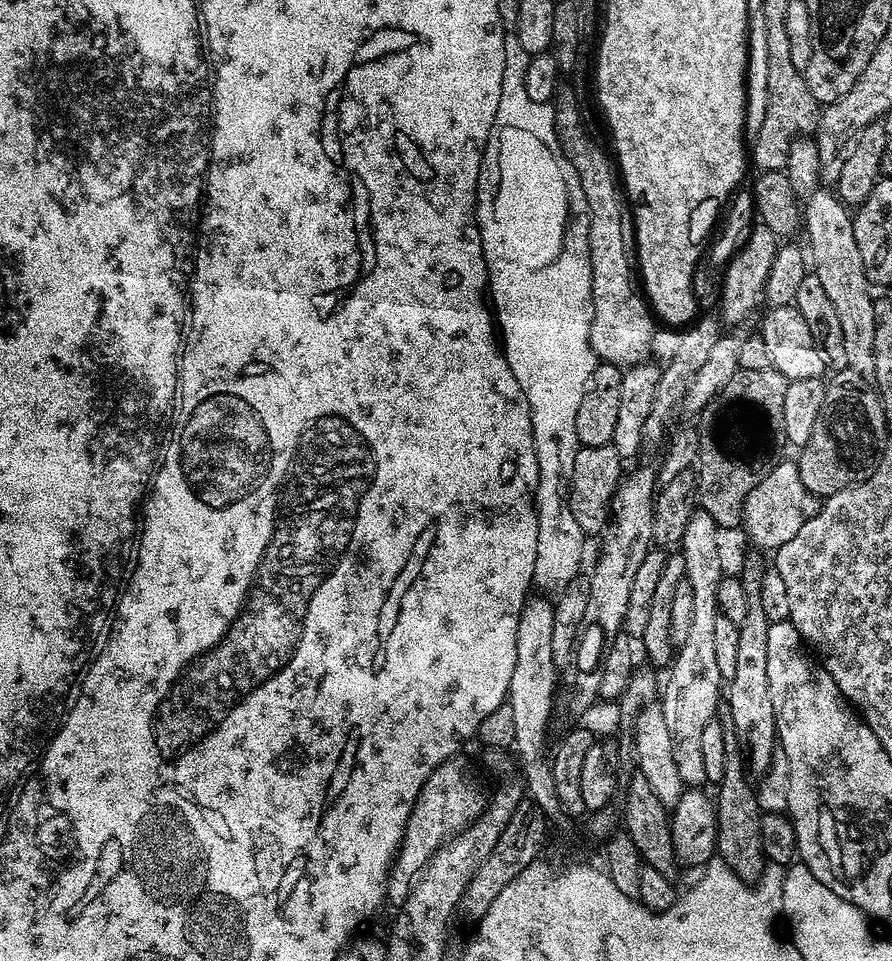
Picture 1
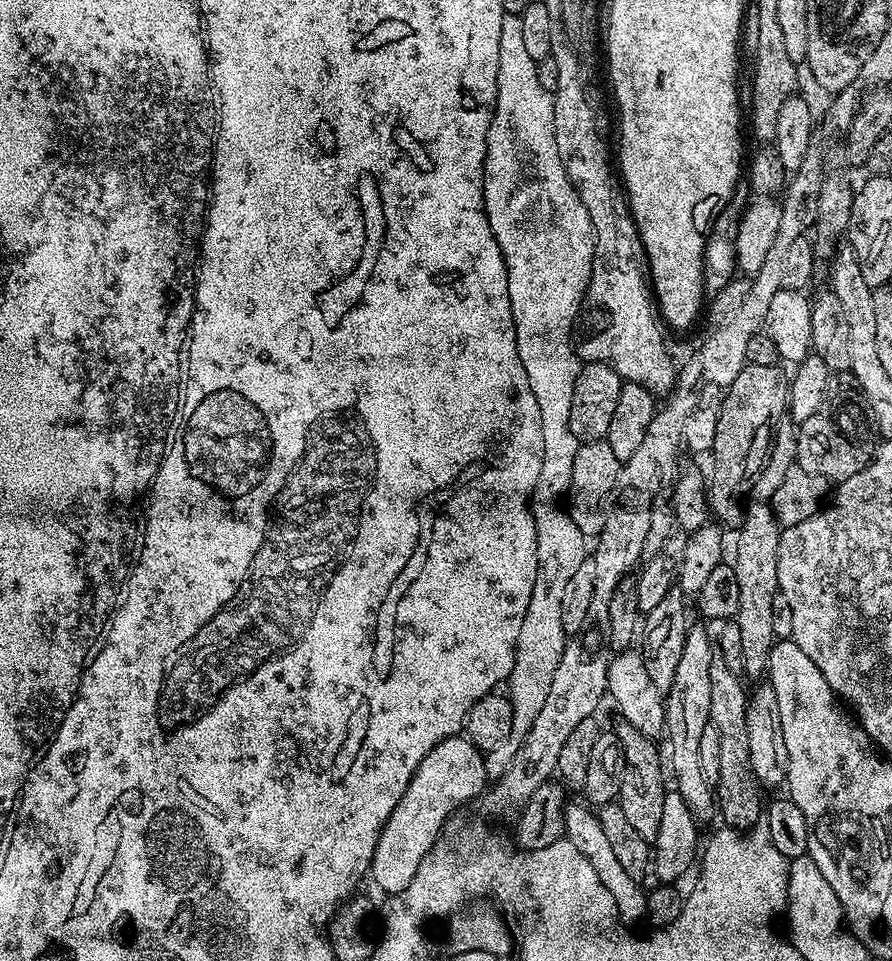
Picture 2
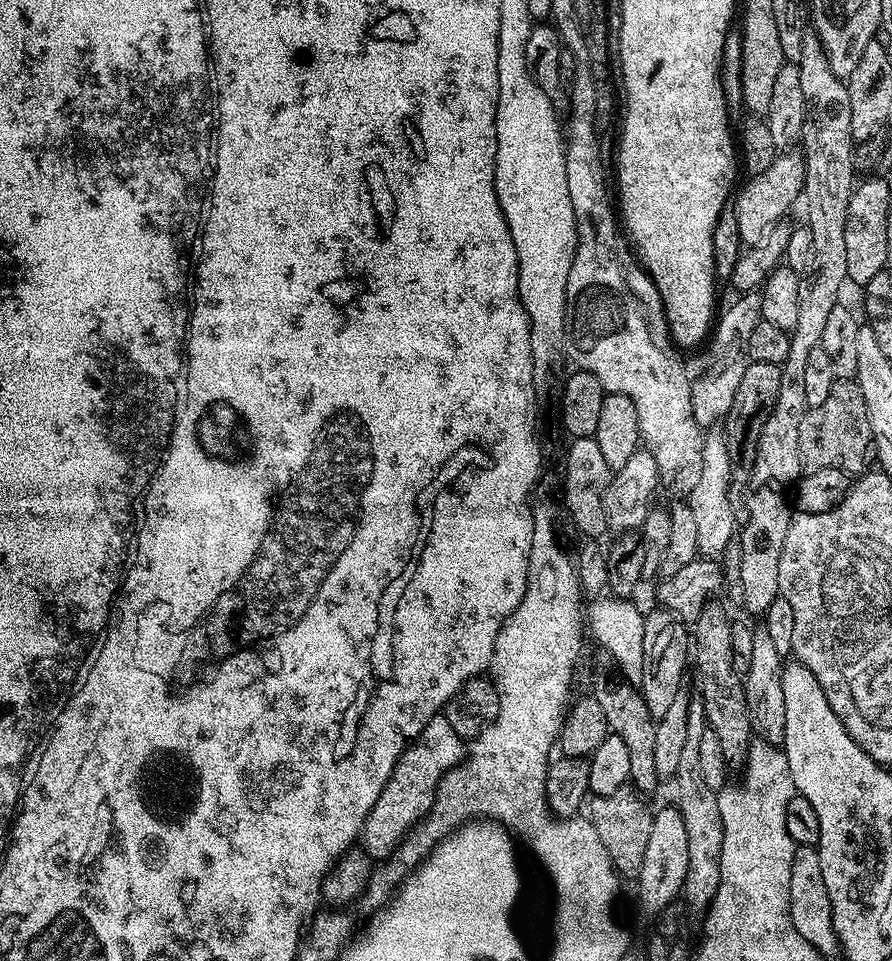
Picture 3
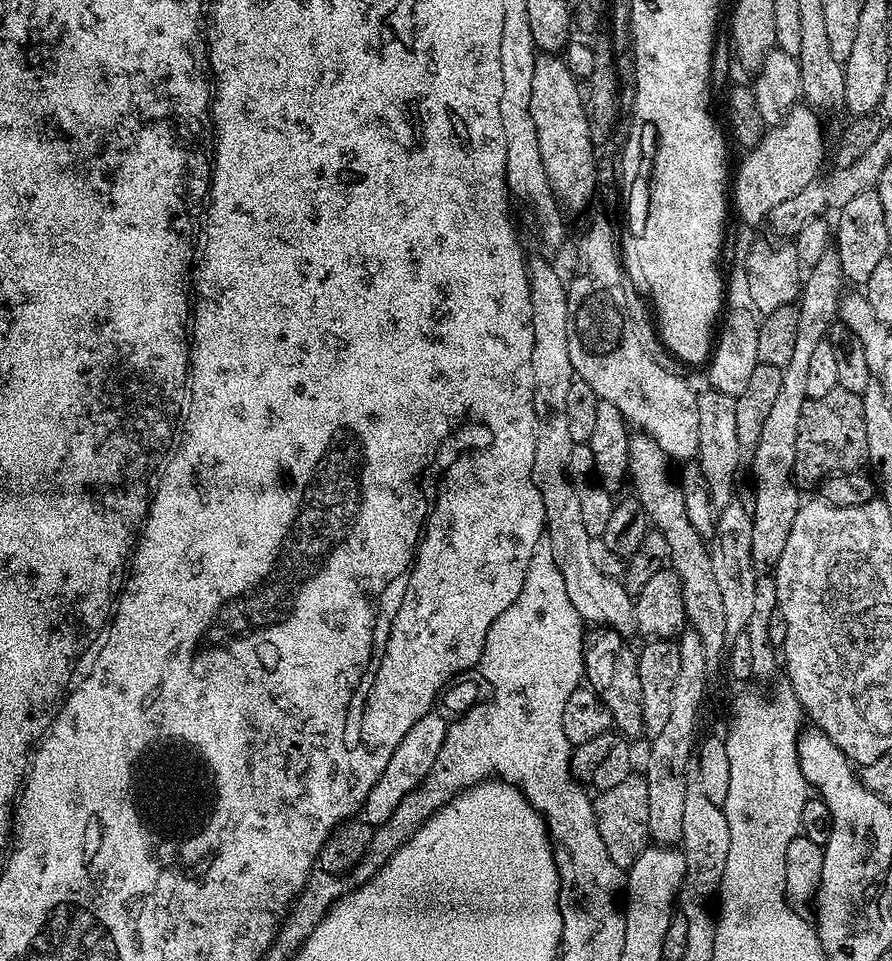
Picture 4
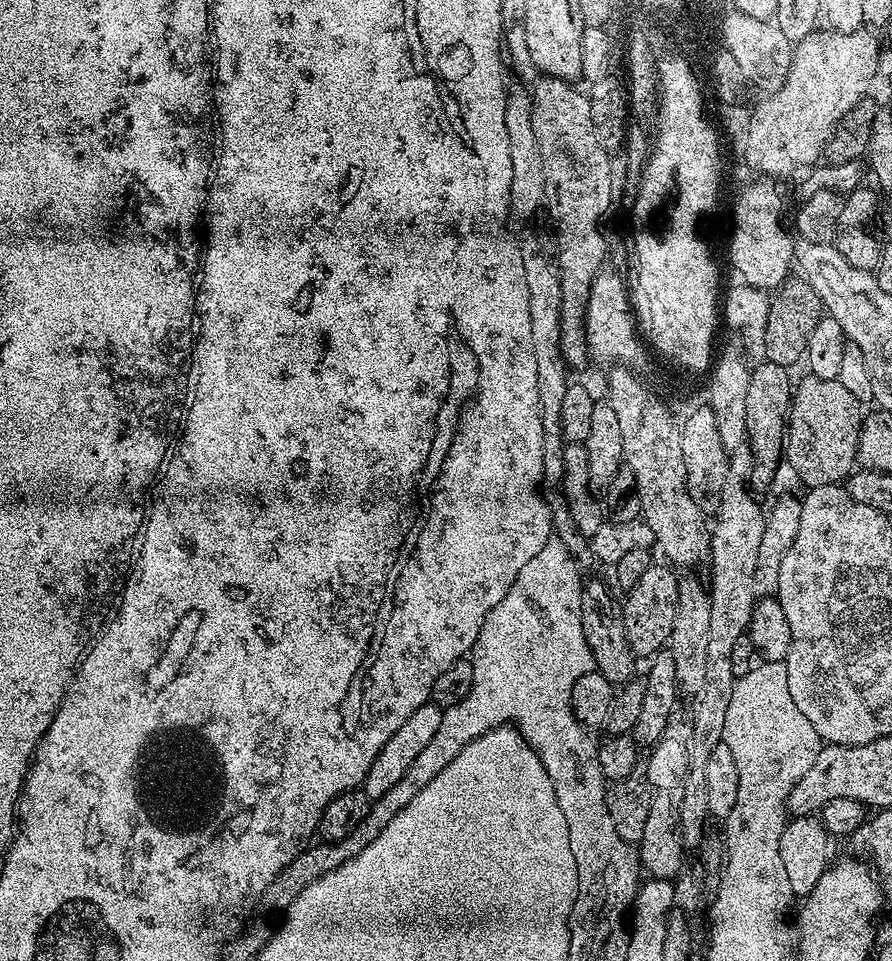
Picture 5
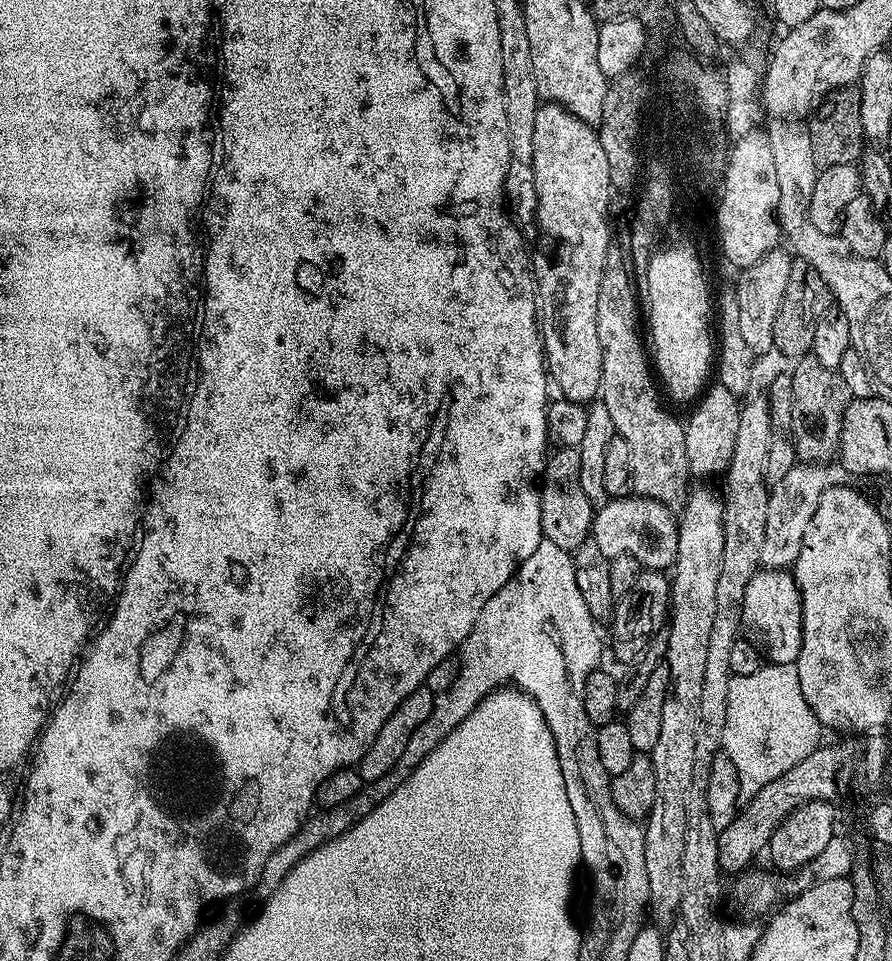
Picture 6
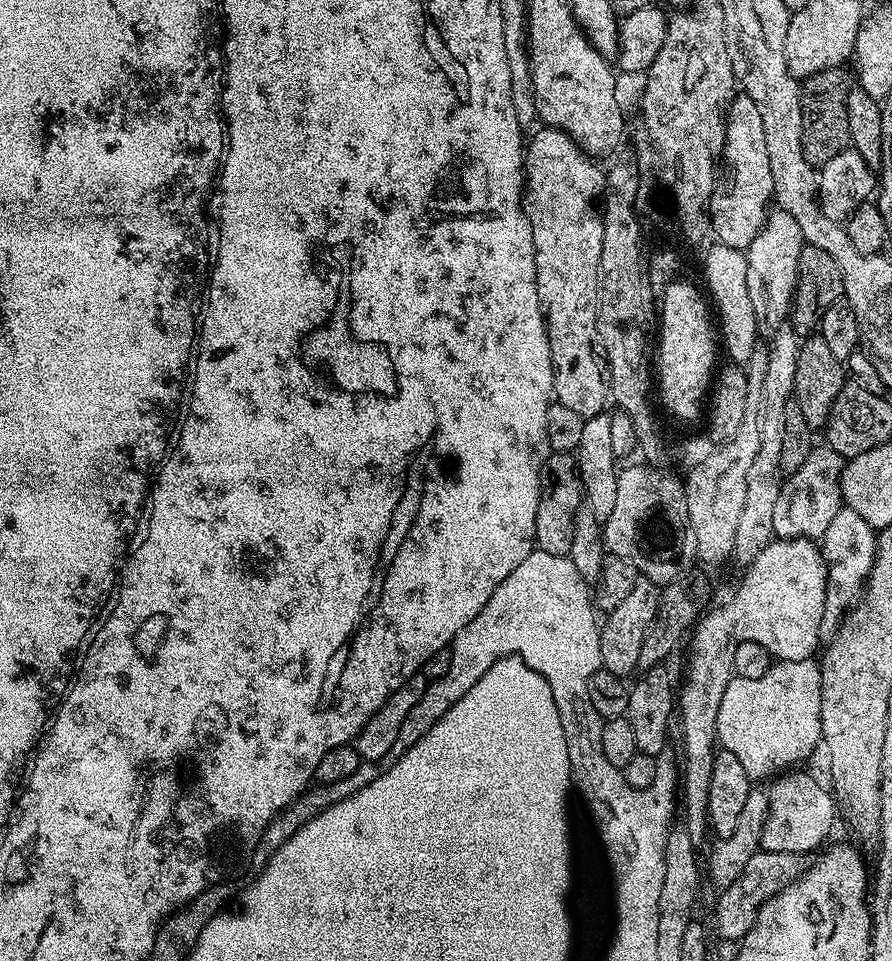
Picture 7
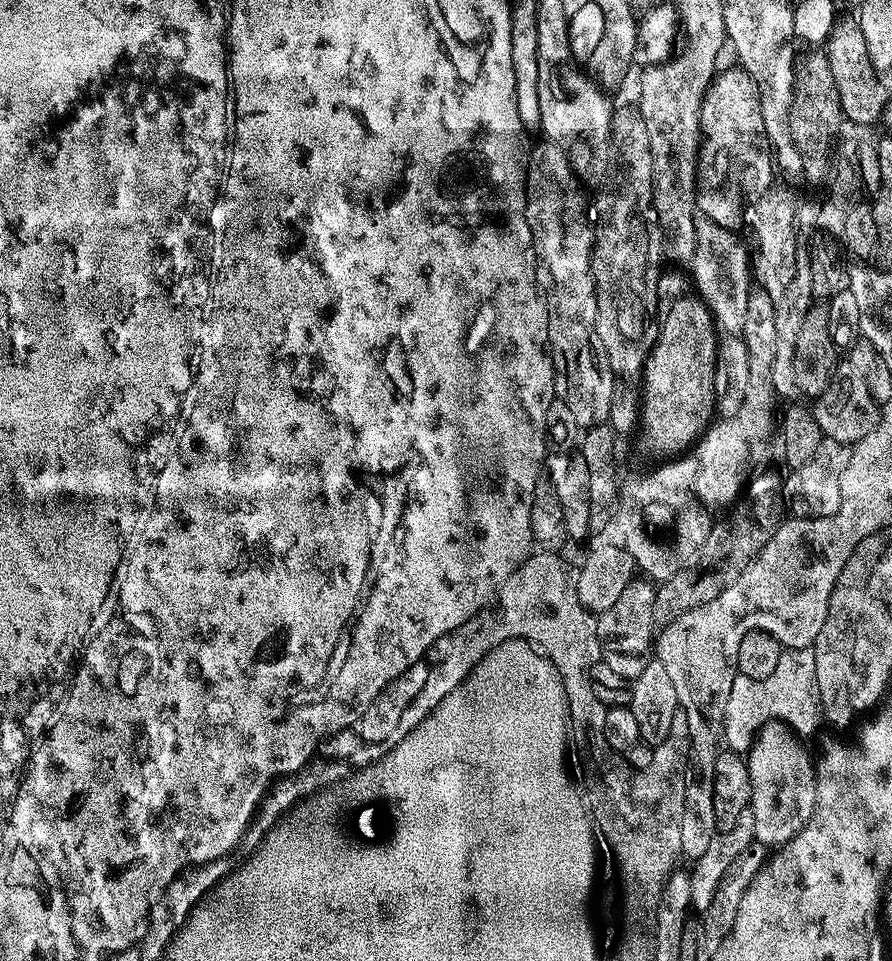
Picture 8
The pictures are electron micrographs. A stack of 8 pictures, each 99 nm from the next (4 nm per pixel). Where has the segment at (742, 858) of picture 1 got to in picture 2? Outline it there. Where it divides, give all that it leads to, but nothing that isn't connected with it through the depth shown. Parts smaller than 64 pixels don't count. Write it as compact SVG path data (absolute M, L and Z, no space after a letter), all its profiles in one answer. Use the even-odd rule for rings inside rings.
M719 654L713 655L710 662L710 722L714 730L718 730L721 752L714 795L719 815L724 815L723 823L737 830L751 829L762 816L762 785L751 768L749 731L746 726L750 696L747 691L744 693L743 682L745 683L738 673L726 666Z

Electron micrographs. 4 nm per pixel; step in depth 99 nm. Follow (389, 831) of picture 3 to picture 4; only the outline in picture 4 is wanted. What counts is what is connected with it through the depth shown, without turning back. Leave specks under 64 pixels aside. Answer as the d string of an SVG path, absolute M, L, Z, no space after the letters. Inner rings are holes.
M439 711L427 712L406 734L402 734L402 742L398 742L394 754L390 754L390 762L386 762L386 770L382 770L382 778L374 782L374 790L366 794L366 802L362 806L362 815L370 822L385 823L394 810L398 810L398 802L406 798L430 774L434 762L438 758L438 750L442 750L442 742L446 738L449 721L440 715Z

